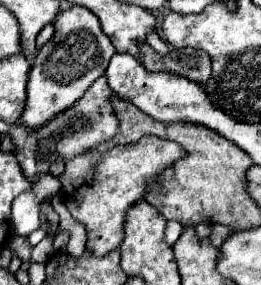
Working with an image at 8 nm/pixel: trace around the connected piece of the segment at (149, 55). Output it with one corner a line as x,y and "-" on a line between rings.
141,45
141,65
147,71
175,73
175,75
187,77
189,81
195,81
199,85
207,83
207,79
211,75
209,55
205,55
203,51
195,51
191,47
161,55
149,45

